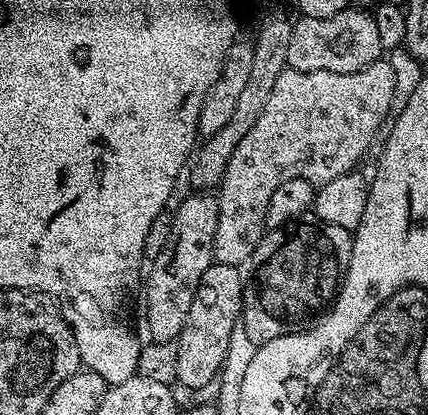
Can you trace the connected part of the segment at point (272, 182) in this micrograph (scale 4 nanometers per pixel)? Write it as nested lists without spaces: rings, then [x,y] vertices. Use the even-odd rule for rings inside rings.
[[[379,60],[368,64],[363,70],[347,74],[328,71],[302,72],[289,68],[280,72],[276,85],[272,87],[272,93],[264,103],[264,112],[260,112],[256,124],[248,128],[244,140],[236,144],[236,152],[232,152],[228,168],[217,187],[218,219],[214,233],[214,262],[239,268],[249,263],[264,233],[268,200],[272,200],[272,192],[276,192],[276,188],[280,188],[284,180],[303,178],[321,184],[336,180],[336,176],[341,174],[351,173],[357,167],[354,165],[369,152],[378,129],[387,125],[395,92],[396,72],[392,72],[389,60]]]

